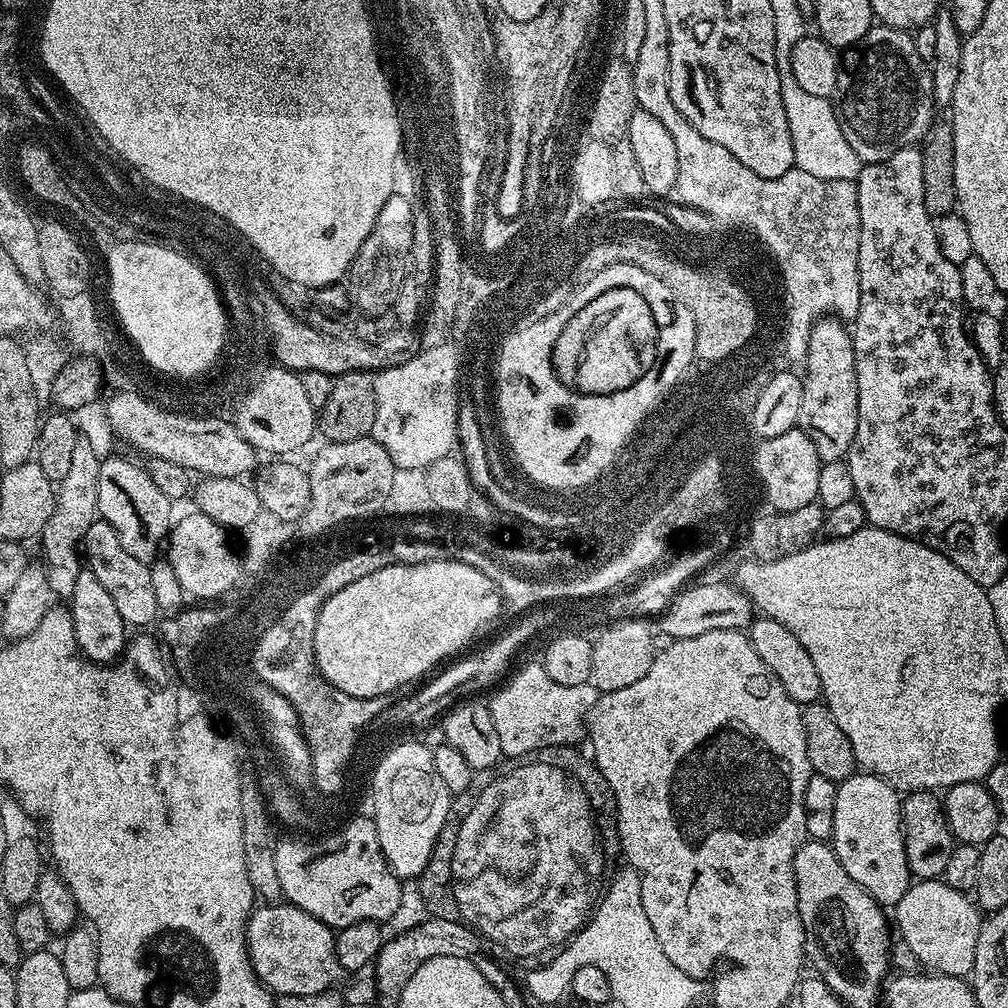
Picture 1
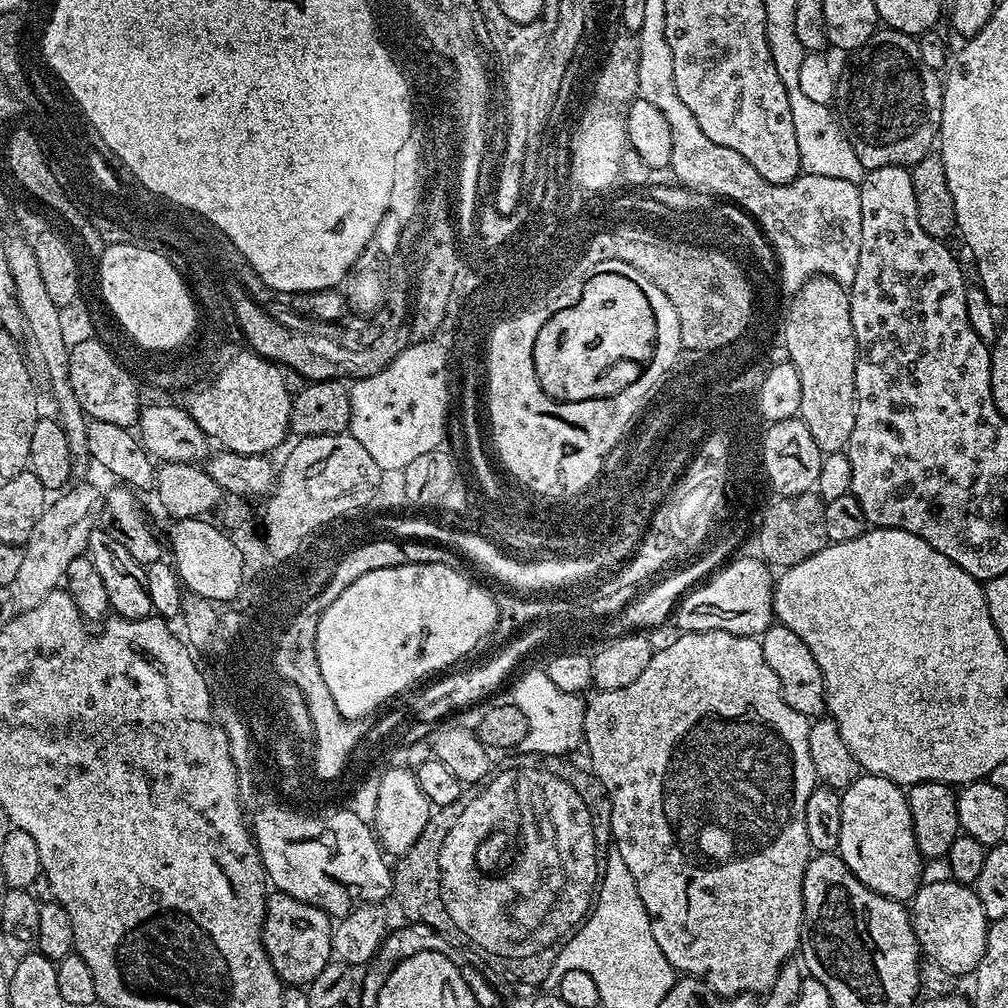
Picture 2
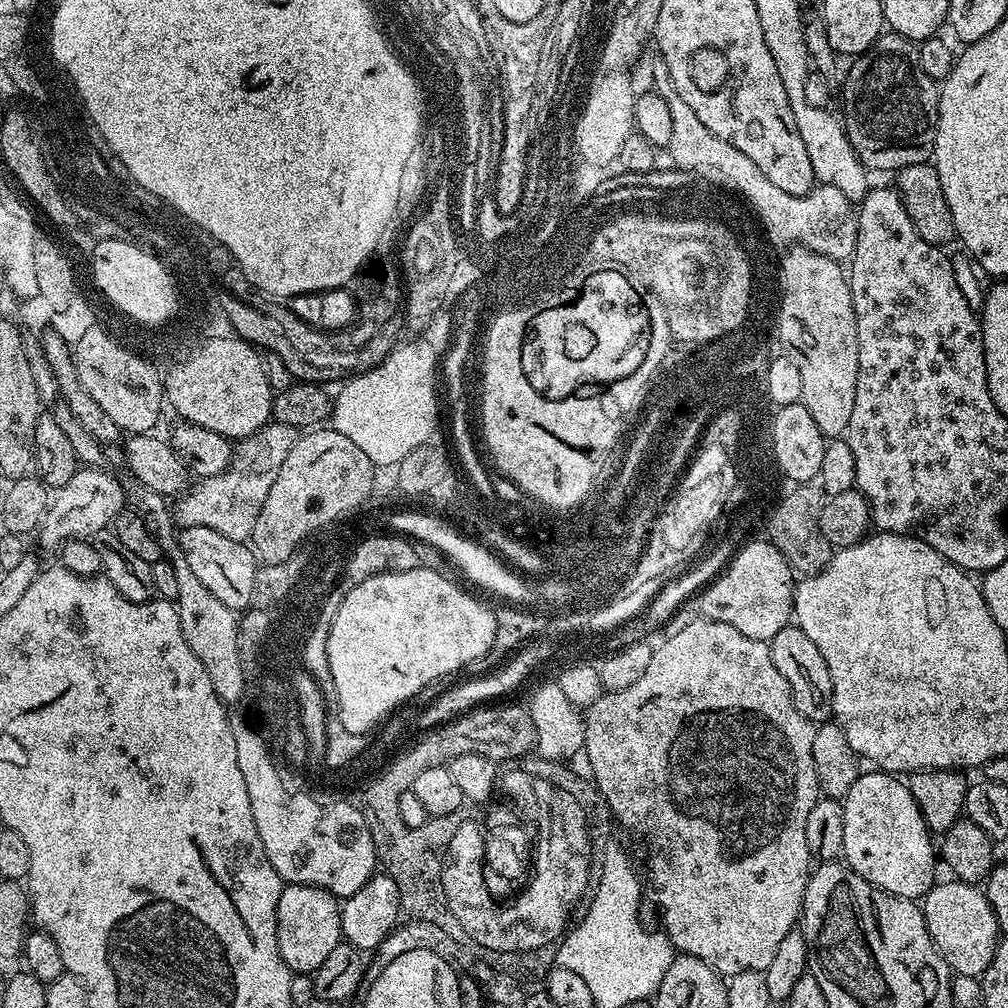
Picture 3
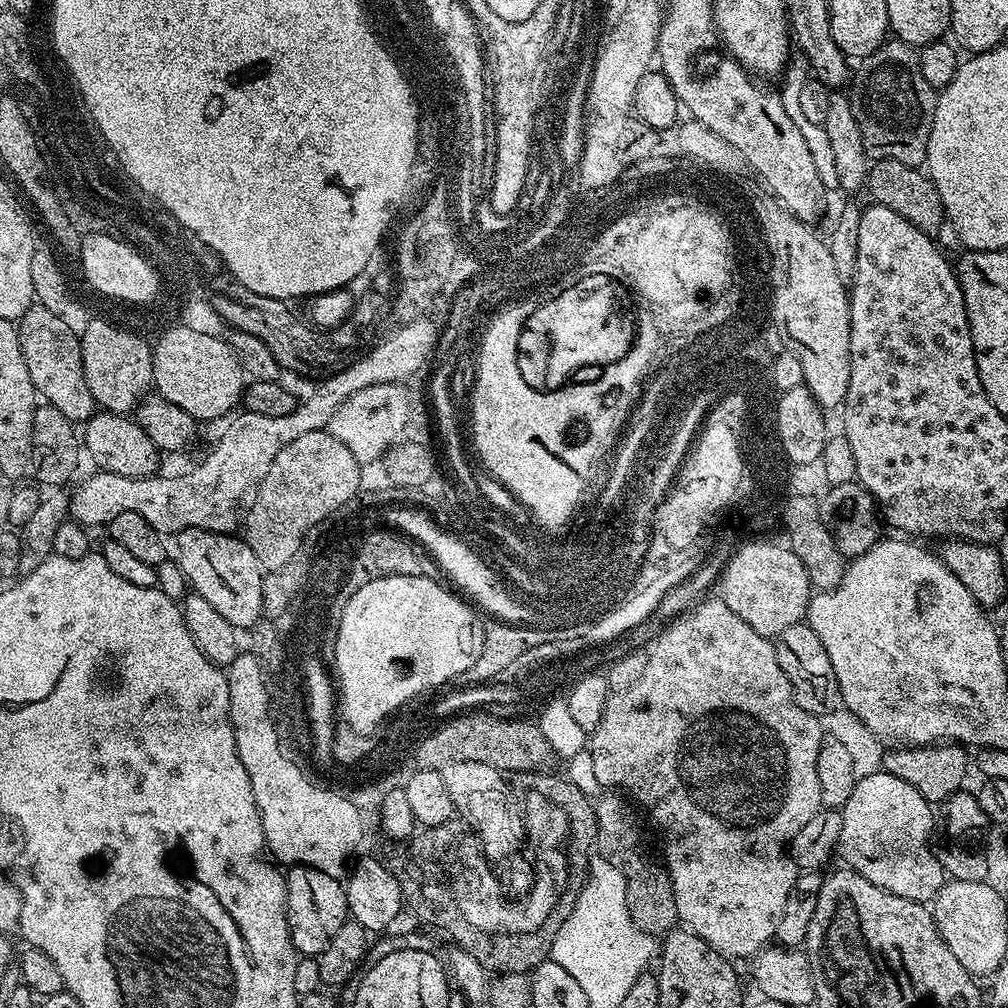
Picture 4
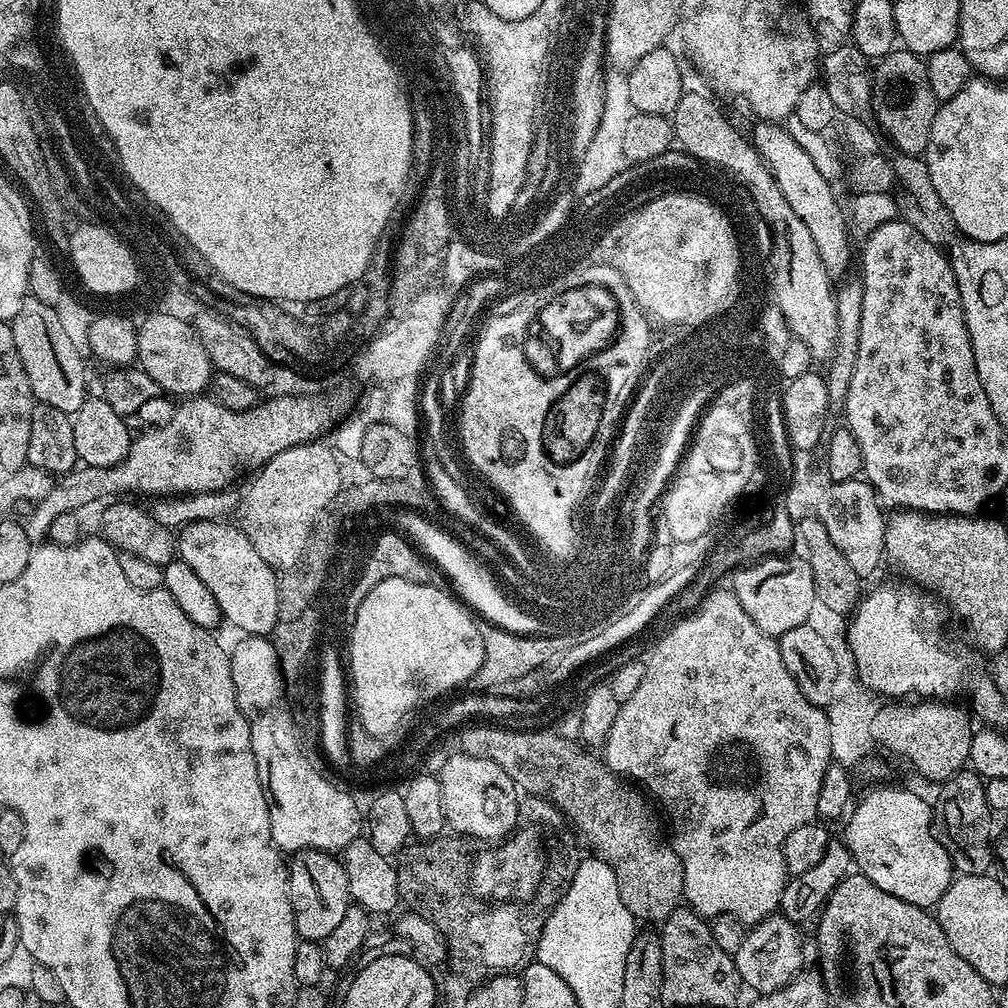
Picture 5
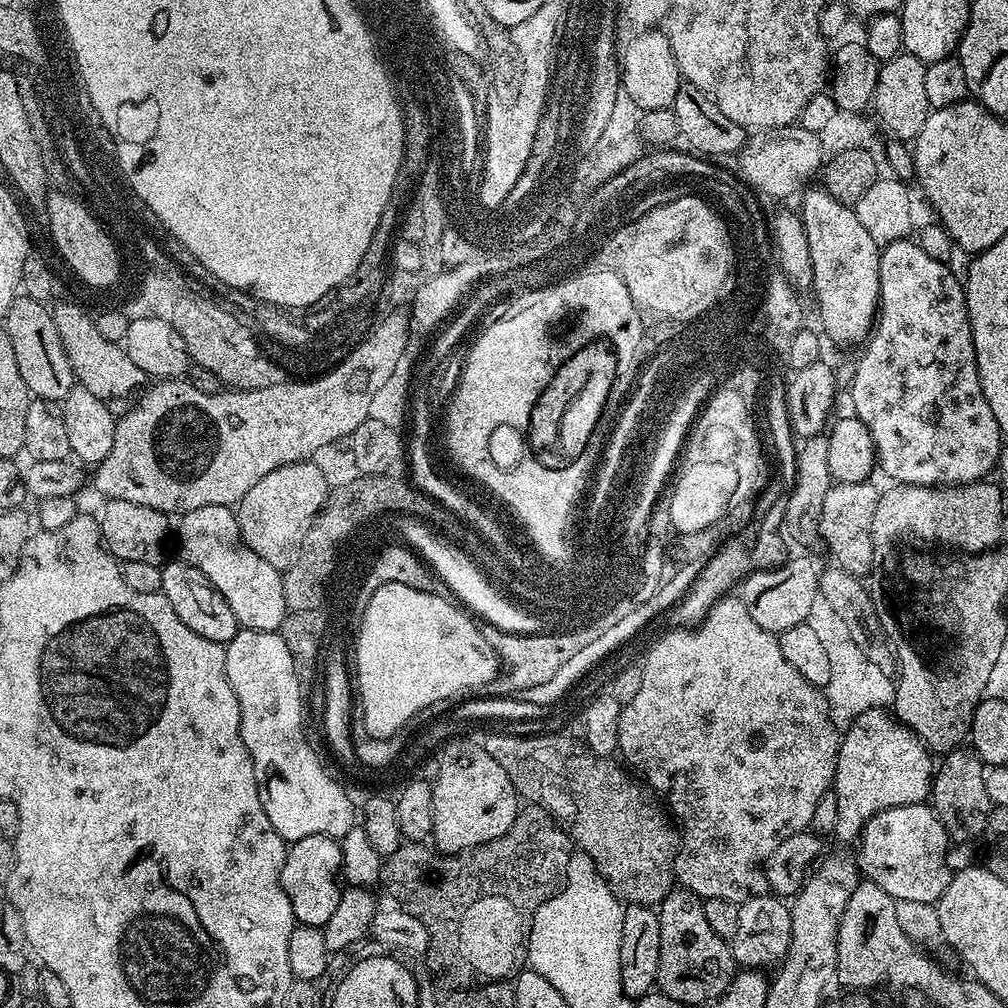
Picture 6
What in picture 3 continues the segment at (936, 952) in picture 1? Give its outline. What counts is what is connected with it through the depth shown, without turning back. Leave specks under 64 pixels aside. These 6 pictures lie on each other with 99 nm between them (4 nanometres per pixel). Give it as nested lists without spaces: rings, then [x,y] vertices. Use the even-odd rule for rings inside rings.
[[[948,878],[945,884],[937,882],[932,885],[932,889],[922,897],[922,907],[926,930],[930,930],[930,938],[949,969],[955,975],[983,977],[994,958],[998,943],[994,910],[990,910],[990,902],[984,897],[983,891],[977,885]]]

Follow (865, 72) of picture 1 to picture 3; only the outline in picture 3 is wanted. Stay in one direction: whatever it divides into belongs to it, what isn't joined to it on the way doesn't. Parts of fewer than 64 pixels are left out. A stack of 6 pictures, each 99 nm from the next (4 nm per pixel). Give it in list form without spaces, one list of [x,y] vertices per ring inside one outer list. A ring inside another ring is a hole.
[[[882,34],[872,43],[872,49],[851,61],[848,77],[842,89],[844,96],[844,133],[850,138],[856,156],[865,168],[876,172],[899,173],[901,168],[915,164],[927,164],[932,160],[938,126],[938,102],[940,90],[934,81],[918,66],[918,47],[905,36]]]

